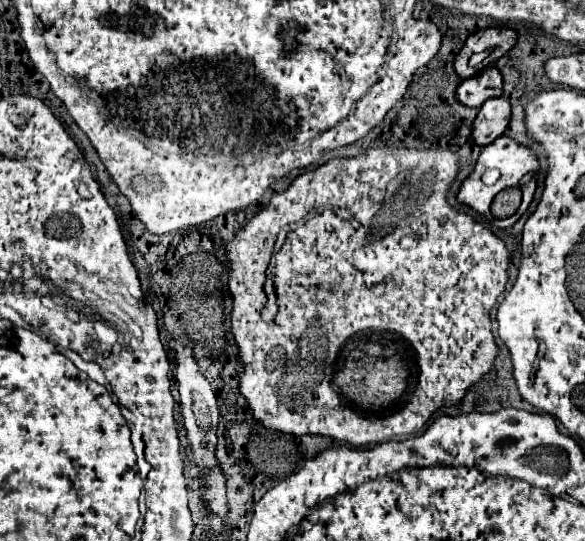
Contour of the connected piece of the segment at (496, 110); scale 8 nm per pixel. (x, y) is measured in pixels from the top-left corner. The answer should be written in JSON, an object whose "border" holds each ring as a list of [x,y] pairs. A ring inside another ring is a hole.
{"border":[[[496,97],[496,99],[488,99],[480,111],[478,117],[474,121],[474,143],[476,145],[490,145],[496,137],[500,137],[510,121],[510,103],[504,97]]]}

